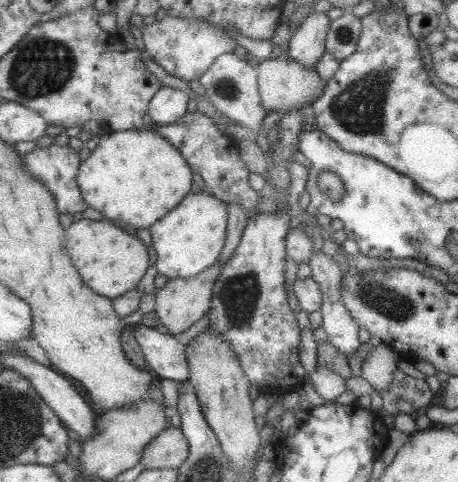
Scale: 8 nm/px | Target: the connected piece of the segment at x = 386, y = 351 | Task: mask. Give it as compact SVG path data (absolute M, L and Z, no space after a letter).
M383 342L374 347L366 356L362 364L362 378L377 391L388 390L393 381L393 374L403 357Z

